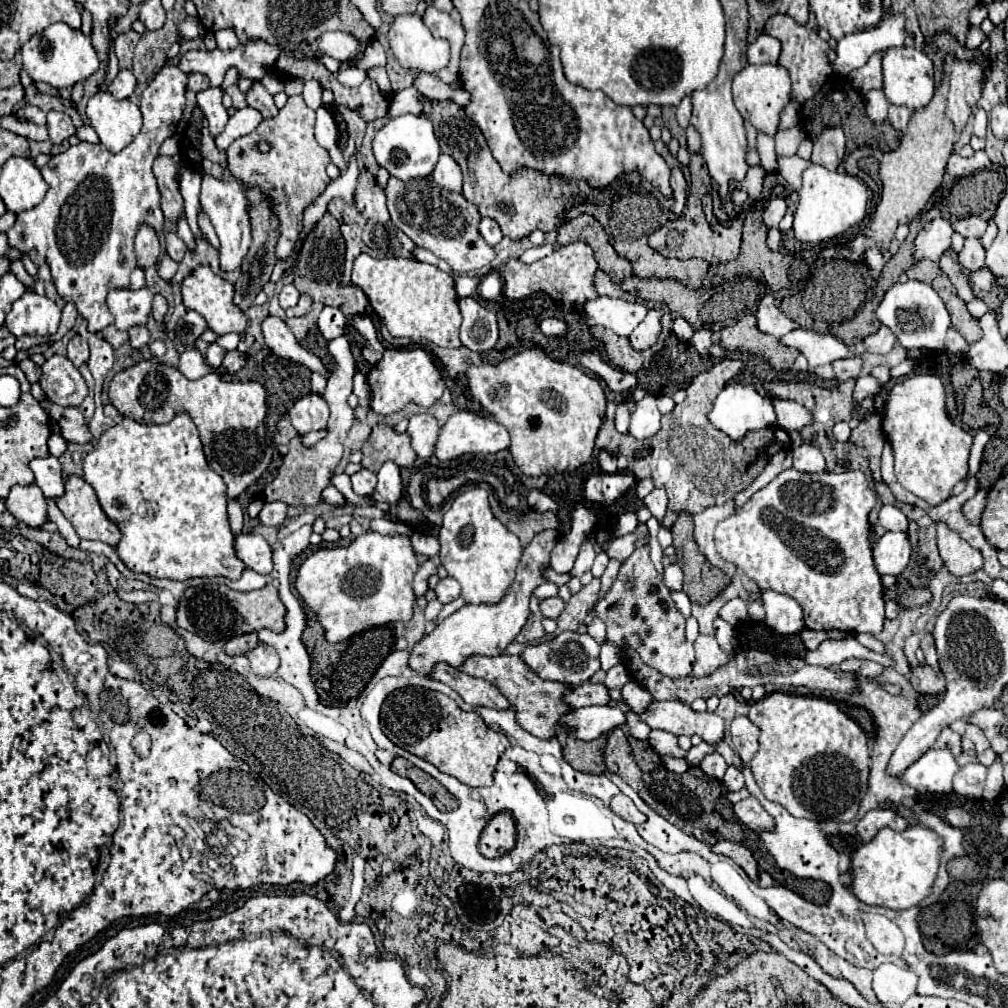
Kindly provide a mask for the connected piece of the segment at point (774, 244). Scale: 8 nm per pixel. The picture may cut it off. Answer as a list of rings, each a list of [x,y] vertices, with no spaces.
[[[771,228],[771,230],[769,230],[767,244],[769,244],[769,248],[771,248],[771,250],[777,250],[777,252],[781,252],[781,254],[789,254],[789,252],[781,246],[781,232],[779,232],[779,230],[775,230],[775,228]]]

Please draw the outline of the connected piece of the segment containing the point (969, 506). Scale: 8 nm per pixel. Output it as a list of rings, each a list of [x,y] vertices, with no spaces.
[[[979,490],[971,500],[967,500],[967,502],[963,504],[963,514],[965,514],[965,518],[967,518],[969,522],[979,524],[981,512],[983,512],[983,508],[985,508],[985,498],[987,498],[987,492],[985,492],[985,490]]]

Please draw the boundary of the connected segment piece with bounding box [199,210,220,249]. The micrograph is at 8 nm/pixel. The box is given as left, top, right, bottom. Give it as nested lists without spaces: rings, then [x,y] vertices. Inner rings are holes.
[[[199,210],[199,226],[203,228],[203,232],[205,232],[205,236],[207,236],[207,240],[211,242],[211,246],[215,246],[215,248],[219,248],[220,242],[217,234],[215,234],[215,230],[213,230],[213,226],[211,226],[211,222],[209,222],[209,218],[203,214],[203,210]]]

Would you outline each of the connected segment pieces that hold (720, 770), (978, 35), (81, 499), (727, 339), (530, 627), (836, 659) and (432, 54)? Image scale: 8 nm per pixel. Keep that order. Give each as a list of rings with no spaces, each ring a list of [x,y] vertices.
[[[709,754],[707,758],[703,758],[703,762],[699,766],[707,776],[717,778],[717,780],[723,780],[723,774],[727,770],[727,762],[723,760],[721,754]]]
[[[969,26],[969,30],[967,30],[967,46],[969,48],[979,48],[983,38],[985,38],[985,34],[981,32],[979,26]]]
[[[65,478],[65,494],[61,498],[55,498],[55,502],[81,538],[101,540],[109,546],[115,546],[115,542],[119,542],[119,528],[107,520],[97,502],[95,490],[83,478]]]
[[[747,314],[731,328],[713,332],[713,342],[725,346],[727,350],[749,350],[765,356],[775,370],[789,370],[799,356],[799,350],[789,348],[779,342],[779,338],[765,334],[757,328],[755,314]]]
[[[531,596],[531,614],[529,614],[529,620],[527,624],[523,626],[523,630],[519,632],[519,636],[515,638],[517,642],[531,642],[531,640],[539,640],[545,636],[545,630],[541,626],[541,620],[543,620],[543,614],[539,610],[539,600],[535,596]]]
[[[845,636],[843,640],[827,640],[823,642],[817,650],[807,652],[803,656],[803,662],[807,664],[817,664],[817,666],[827,666],[827,668],[835,668],[839,666],[843,660],[849,658],[859,658],[859,660],[875,660],[884,667],[891,665],[891,660],[885,658],[883,654],[875,654],[871,650],[867,650],[865,646],[861,646],[853,636]]]
[[[417,14],[397,16],[389,30],[389,42],[405,70],[435,74],[449,62],[449,42],[445,38],[435,38]]]

